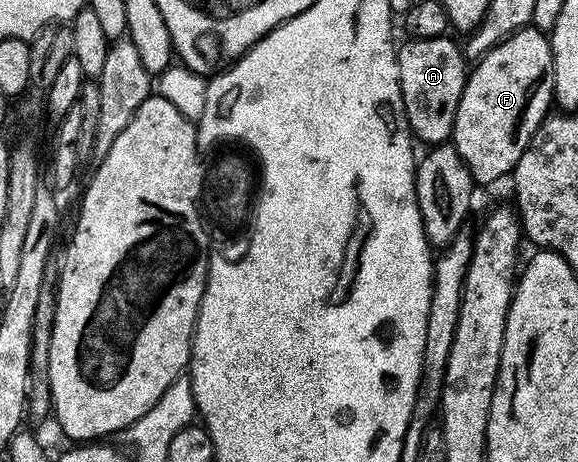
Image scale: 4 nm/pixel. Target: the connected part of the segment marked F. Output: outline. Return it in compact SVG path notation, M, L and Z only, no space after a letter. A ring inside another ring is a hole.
M528 24L474 63L457 108L453 144L465 160L472 179L495 182L514 171L517 160L533 140L537 128L548 117L555 96L555 69L551 39Z

